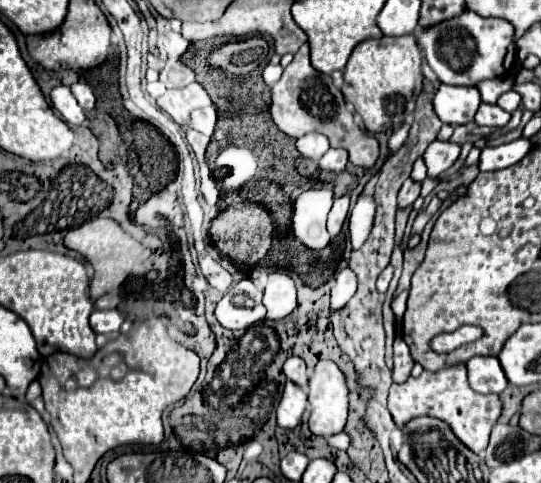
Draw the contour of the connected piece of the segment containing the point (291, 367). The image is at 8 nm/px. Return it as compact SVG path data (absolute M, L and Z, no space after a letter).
M290 357L284 363L284 375L294 381L296 385L300 385L302 389L306 389L308 385L308 373L306 373L306 363L300 357Z

